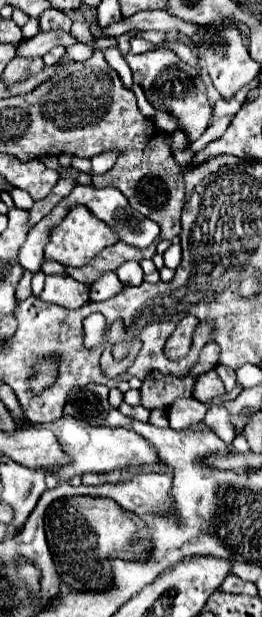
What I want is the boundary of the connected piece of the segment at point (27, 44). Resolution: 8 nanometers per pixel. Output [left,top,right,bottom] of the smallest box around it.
[18,31,78,57]

